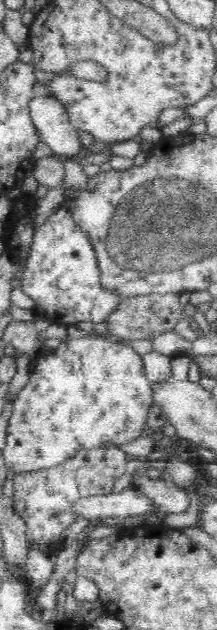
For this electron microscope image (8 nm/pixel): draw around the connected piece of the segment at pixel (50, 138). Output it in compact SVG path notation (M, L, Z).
M36 97L29 105L31 120L42 142L59 159L80 154L80 133L70 123L67 112L56 99Z

